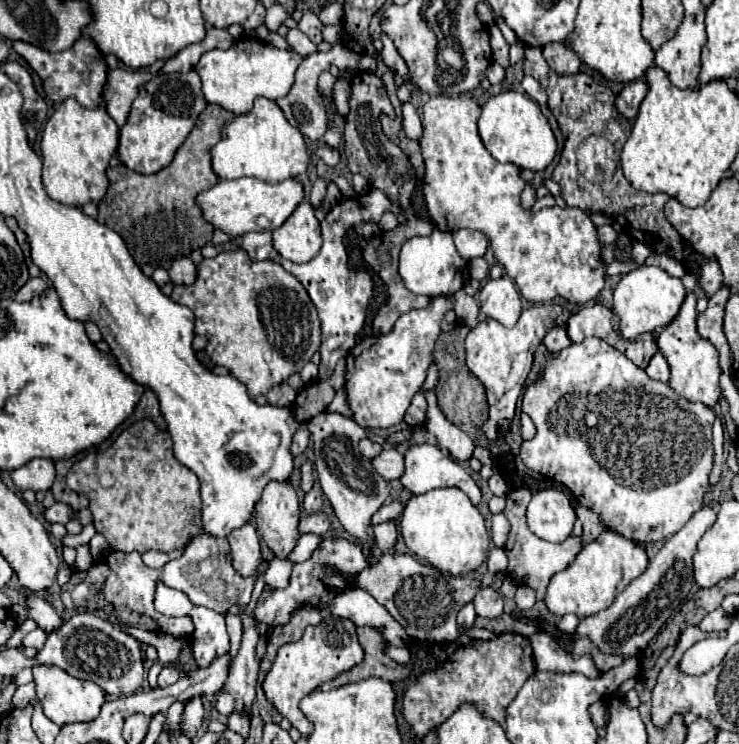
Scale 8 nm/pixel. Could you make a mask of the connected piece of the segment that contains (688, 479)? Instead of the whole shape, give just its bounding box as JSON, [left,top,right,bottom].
[520,338,714,546]

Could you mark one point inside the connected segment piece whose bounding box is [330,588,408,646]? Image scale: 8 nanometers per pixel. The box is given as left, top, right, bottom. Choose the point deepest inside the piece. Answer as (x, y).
(357, 605)

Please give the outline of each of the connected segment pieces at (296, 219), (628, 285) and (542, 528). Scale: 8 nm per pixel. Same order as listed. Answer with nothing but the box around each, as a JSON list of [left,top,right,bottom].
[[272,202,320,262],[614,266,686,338],[526,488,576,542]]

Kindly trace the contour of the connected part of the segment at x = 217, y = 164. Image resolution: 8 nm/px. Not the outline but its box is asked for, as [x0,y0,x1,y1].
[210,98,310,184]

